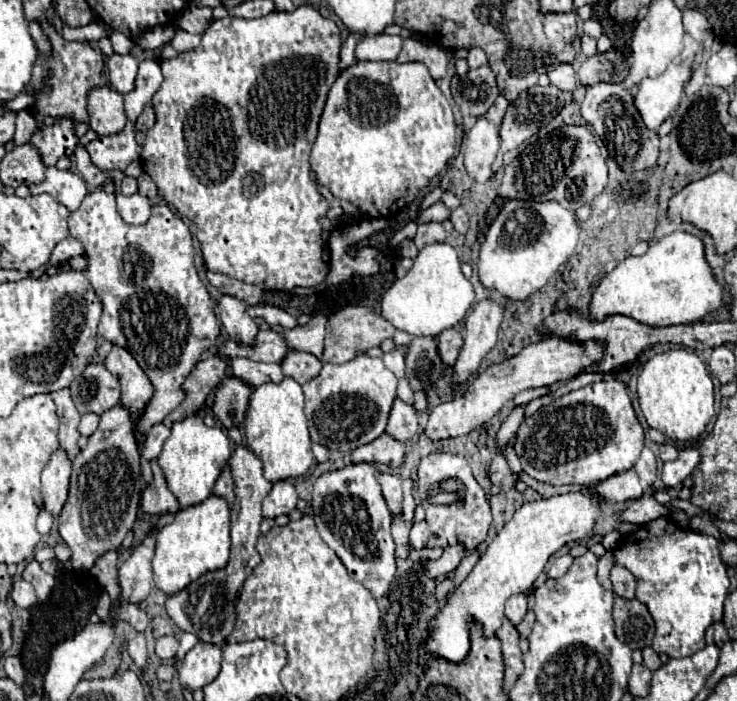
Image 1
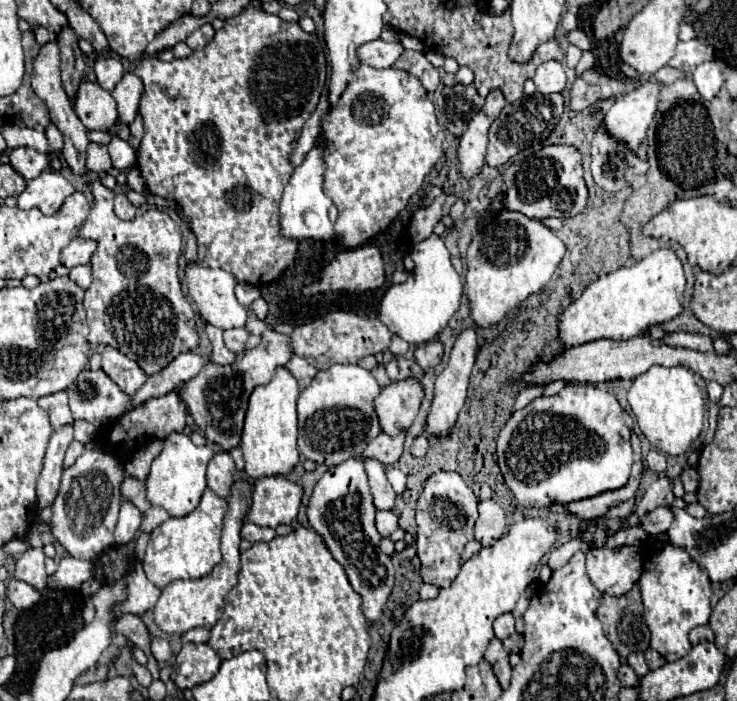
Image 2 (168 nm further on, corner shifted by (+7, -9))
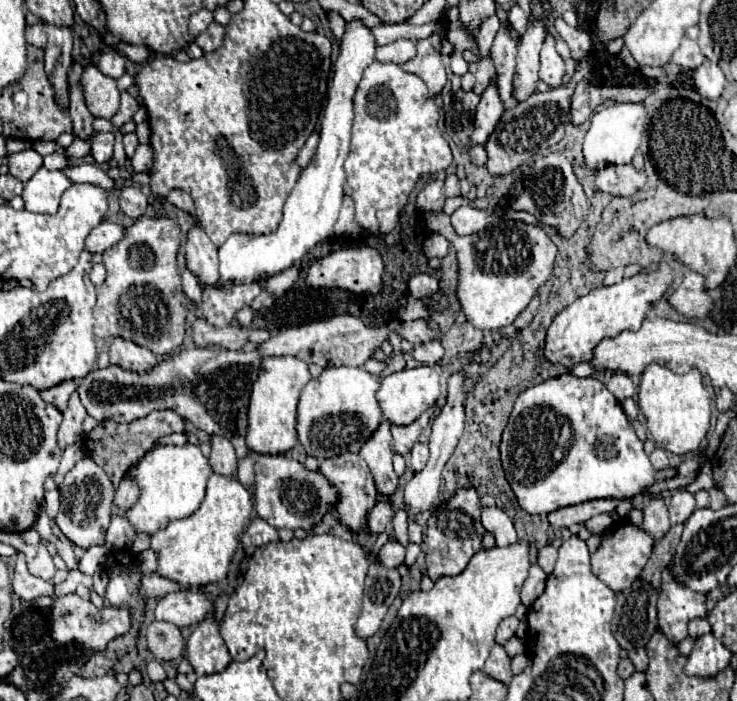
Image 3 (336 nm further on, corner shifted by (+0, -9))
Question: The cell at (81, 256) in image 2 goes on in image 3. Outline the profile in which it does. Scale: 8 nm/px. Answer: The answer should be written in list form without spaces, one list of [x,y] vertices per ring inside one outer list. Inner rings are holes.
[[[100,222],[86,238],[84,250],[96,254],[96,252],[106,252],[110,246],[114,246],[120,238],[124,236],[124,226],[110,224],[110,222]]]

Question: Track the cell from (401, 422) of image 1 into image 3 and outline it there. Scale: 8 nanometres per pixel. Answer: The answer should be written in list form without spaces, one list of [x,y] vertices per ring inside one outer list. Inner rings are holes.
[[[428,366],[400,370],[400,372],[394,372],[386,378],[382,378],[380,390],[376,394],[384,418],[396,426],[412,424],[422,412],[426,412],[428,408],[432,408],[436,404],[438,396],[440,396],[440,376],[434,368],[428,368]]]

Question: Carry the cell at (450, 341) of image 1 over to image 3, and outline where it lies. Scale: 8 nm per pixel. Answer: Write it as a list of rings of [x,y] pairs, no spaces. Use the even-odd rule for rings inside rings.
[[[438,340],[422,342],[422,344],[416,344],[416,346],[414,346],[412,356],[414,356],[418,362],[426,364],[426,366],[434,366],[434,364],[444,356],[444,348],[442,348],[442,344],[440,344]]]

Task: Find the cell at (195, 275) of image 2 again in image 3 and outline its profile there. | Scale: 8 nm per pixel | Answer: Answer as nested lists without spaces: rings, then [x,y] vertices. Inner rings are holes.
[[[192,226],[186,240],[186,266],[200,282],[202,290],[206,288],[220,288],[224,292],[230,292],[234,288],[232,282],[216,286],[220,282],[218,272],[218,250],[206,236],[206,232],[200,226]]]

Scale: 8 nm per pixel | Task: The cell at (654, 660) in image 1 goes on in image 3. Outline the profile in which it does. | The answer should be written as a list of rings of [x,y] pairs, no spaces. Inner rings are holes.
[[[632,648],[628,656],[630,656],[630,660],[632,660],[632,664],[636,666],[638,672],[646,672],[646,668],[648,668],[648,656],[646,656],[644,648]]]

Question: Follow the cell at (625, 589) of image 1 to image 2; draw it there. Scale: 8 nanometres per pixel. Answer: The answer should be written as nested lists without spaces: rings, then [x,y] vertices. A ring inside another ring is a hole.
[[[621,546],[617,550],[611,548],[595,548],[587,552],[587,574],[593,582],[593,586],[609,596],[623,596],[631,590],[635,580],[641,576],[643,558],[639,546]]]

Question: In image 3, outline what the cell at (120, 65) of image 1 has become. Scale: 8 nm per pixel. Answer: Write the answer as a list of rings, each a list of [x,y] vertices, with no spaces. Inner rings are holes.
[[[104,52],[96,66],[100,68],[102,74],[106,74],[110,78],[120,78],[126,72],[124,64],[126,64],[126,58],[122,54],[118,54],[118,52]]]

